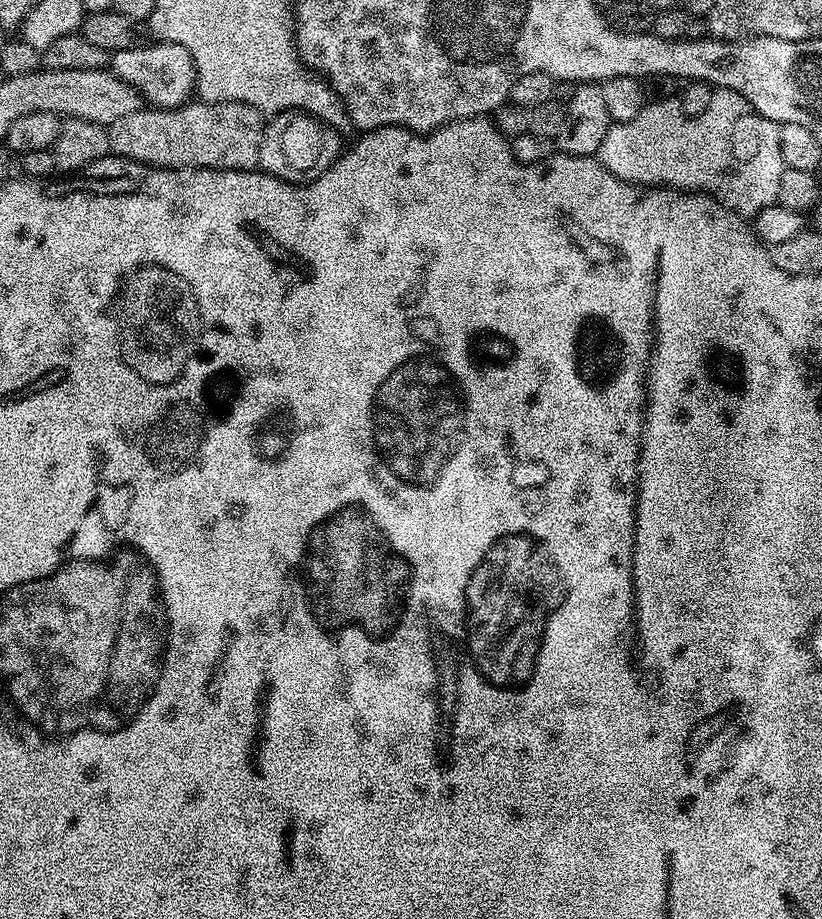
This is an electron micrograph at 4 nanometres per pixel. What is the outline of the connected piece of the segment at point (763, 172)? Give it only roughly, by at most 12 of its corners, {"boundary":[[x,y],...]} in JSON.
{"boundary":[[725,88],[613,123],[598,159],[627,184],[776,203],[780,125]]}

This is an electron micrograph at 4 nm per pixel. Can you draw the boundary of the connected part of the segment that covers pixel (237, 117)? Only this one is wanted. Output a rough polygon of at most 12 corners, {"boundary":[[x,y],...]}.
{"boundary":[[249,104],[142,106],[109,153],[152,168],[259,165]]}

